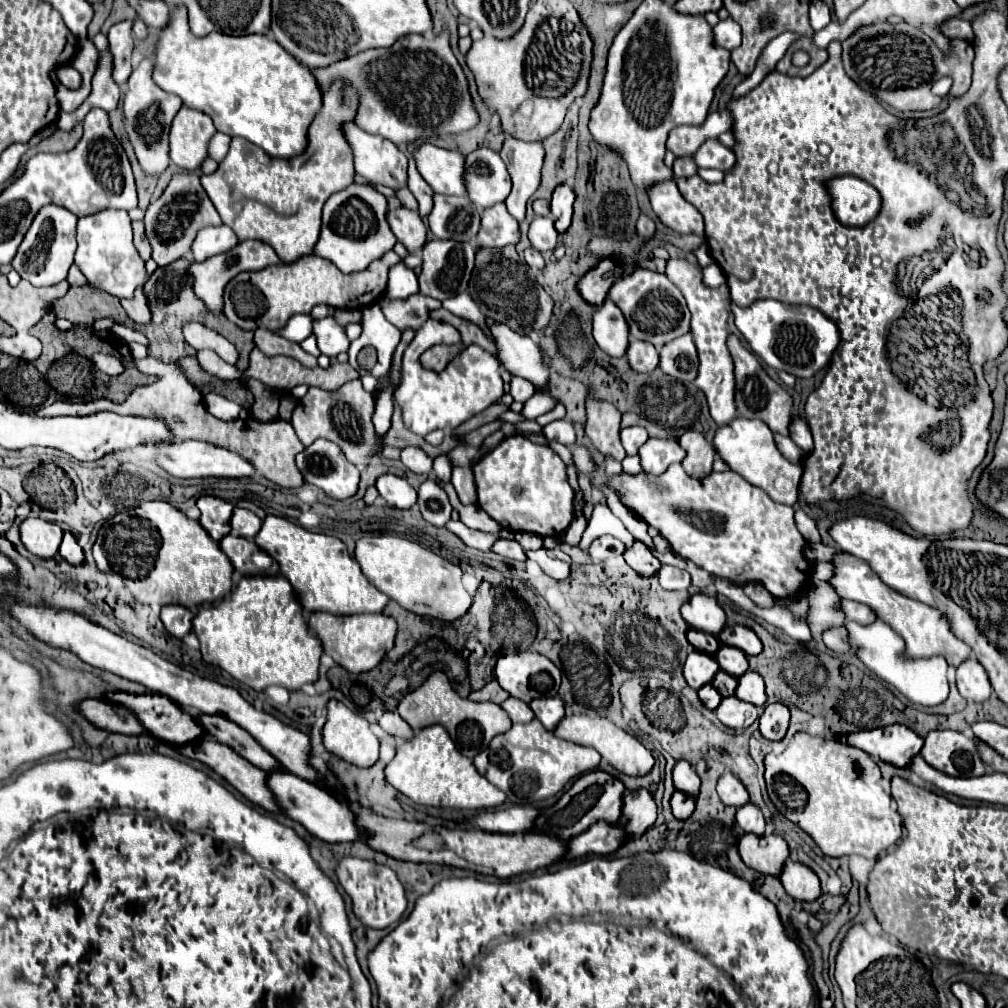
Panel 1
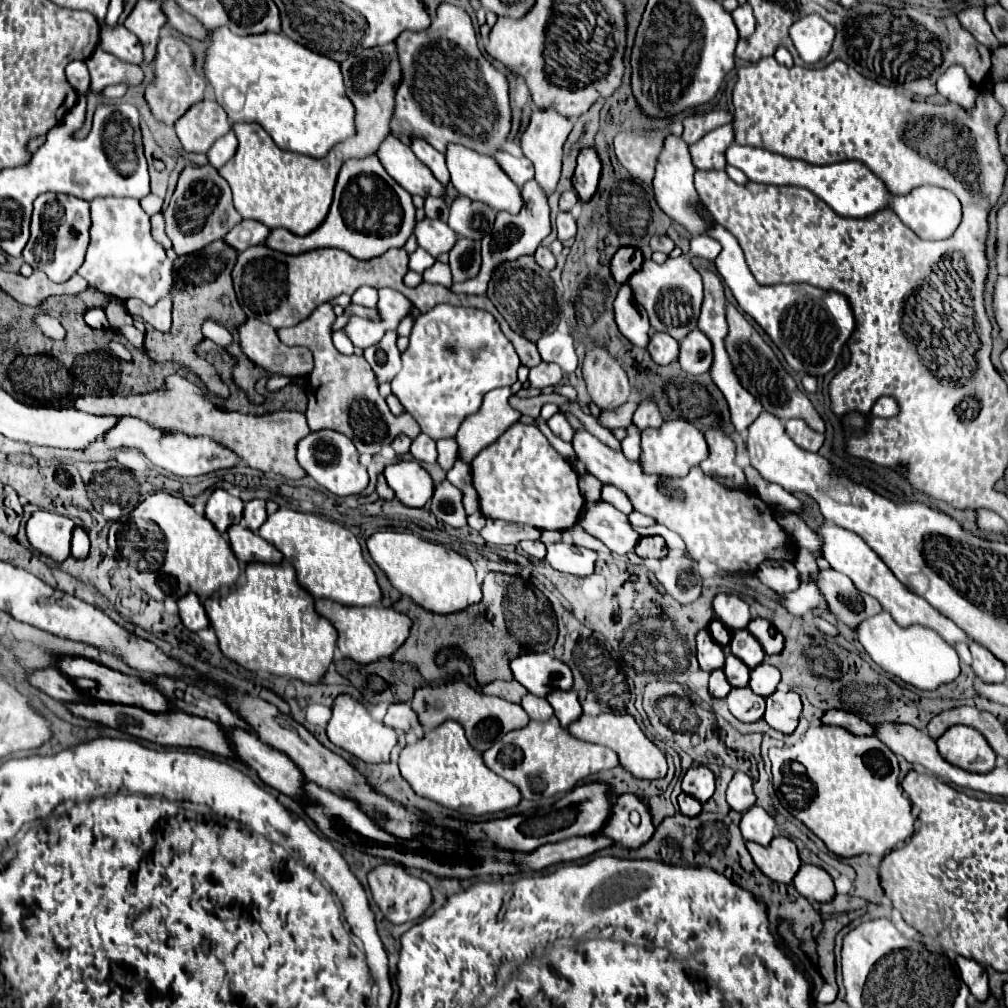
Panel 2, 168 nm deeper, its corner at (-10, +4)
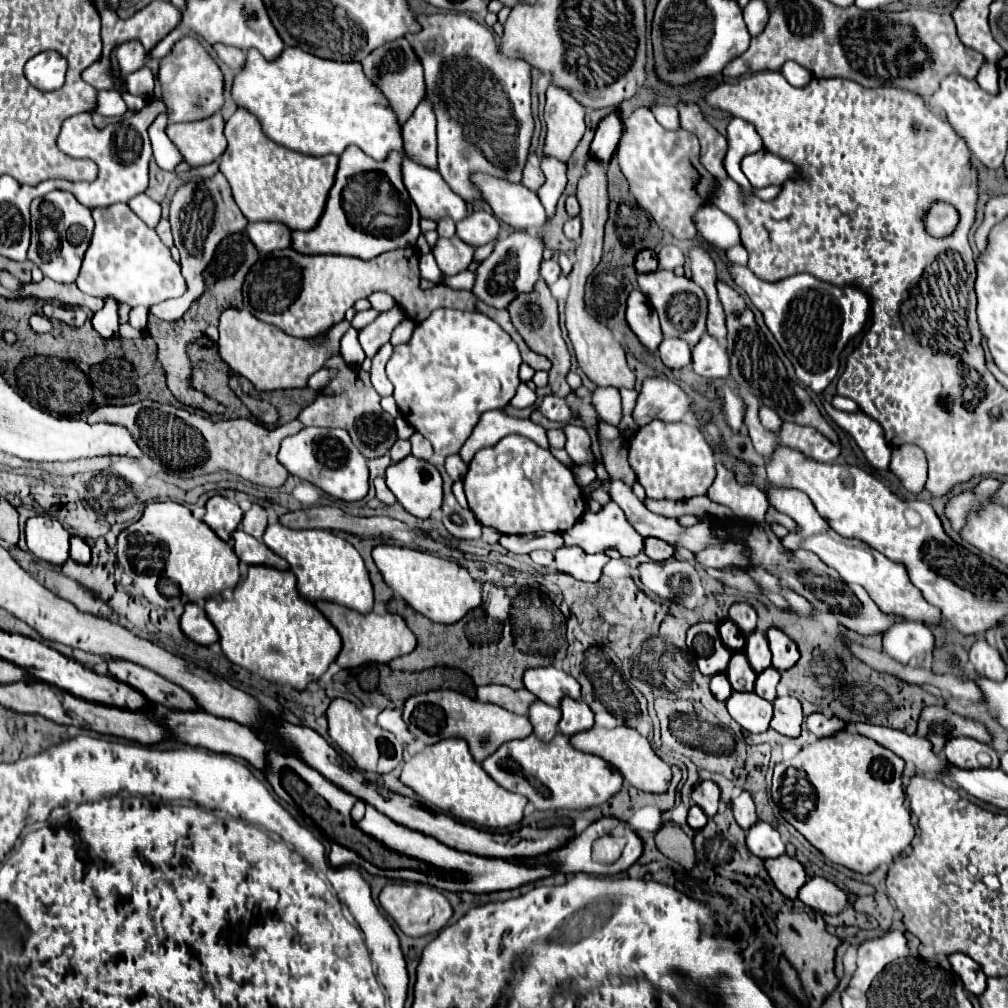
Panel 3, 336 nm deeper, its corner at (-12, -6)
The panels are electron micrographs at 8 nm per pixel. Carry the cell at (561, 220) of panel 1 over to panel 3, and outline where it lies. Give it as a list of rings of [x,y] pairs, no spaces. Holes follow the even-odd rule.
[[[611,113],[607,119],[603,119],[599,129],[595,131],[595,137],[589,147],[589,155],[599,155],[599,159],[609,163],[611,153],[615,151],[621,139],[621,133],[623,133],[623,121],[619,113]]]

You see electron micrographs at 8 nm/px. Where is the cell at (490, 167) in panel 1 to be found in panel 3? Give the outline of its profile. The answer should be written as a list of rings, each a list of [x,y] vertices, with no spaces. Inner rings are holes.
[[[527,163],[525,169],[523,169],[523,179],[521,179],[521,183],[527,185],[531,191],[537,191],[537,189],[543,185],[543,181],[545,181],[543,171],[537,169],[537,167],[533,167],[531,163]]]

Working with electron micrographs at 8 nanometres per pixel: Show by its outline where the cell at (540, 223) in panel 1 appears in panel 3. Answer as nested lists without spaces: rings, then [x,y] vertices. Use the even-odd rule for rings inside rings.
[[[579,217],[569,219],[569,221],[565,223],[565,227],[563,227],[563,233],[565,233],[565,237],[567,237],[567,239],[577,241],[577,239],[579,239],[579,235],[581,235],[581,221],[579,221]]]

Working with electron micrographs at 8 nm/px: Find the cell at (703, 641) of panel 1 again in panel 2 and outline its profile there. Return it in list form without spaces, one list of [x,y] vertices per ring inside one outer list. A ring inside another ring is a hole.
[[[713,619],[713,621],[709,623],[709,631],[711,631],[713,639],[715,639],[721,647],[727,647],[727,645],[729,645],[729,641],[731,641],[731,631],[729,631],[719,619]]]

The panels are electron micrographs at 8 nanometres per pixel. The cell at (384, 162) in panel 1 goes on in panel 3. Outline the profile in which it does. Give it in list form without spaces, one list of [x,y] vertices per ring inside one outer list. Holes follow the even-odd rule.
[[[405,157],[401,175],[421,217],[439,221],[447,215],[453,221],[461,221],[467,215],[465,201],[443,181],[439,171],[417,165]]]

